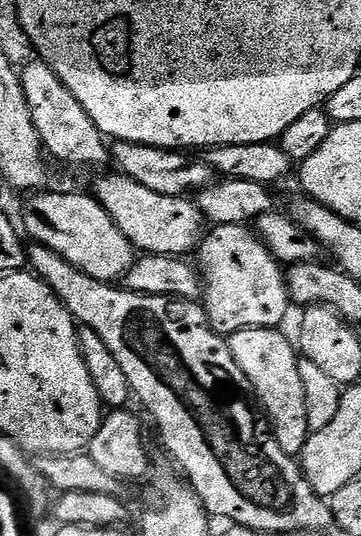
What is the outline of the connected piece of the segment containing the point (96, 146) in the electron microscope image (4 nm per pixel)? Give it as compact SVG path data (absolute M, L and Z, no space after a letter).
M39 58L29 60L23 65L20 81L30 106L30 118L34 118L34 130L38 130L40 143L53 161L61 160L72 168L100 168L107 160L109 163L110 148L106 137L100 133L98 126L94 126L90 114L82 110L82 102L66 90L58 74L54 74L46 61Z

